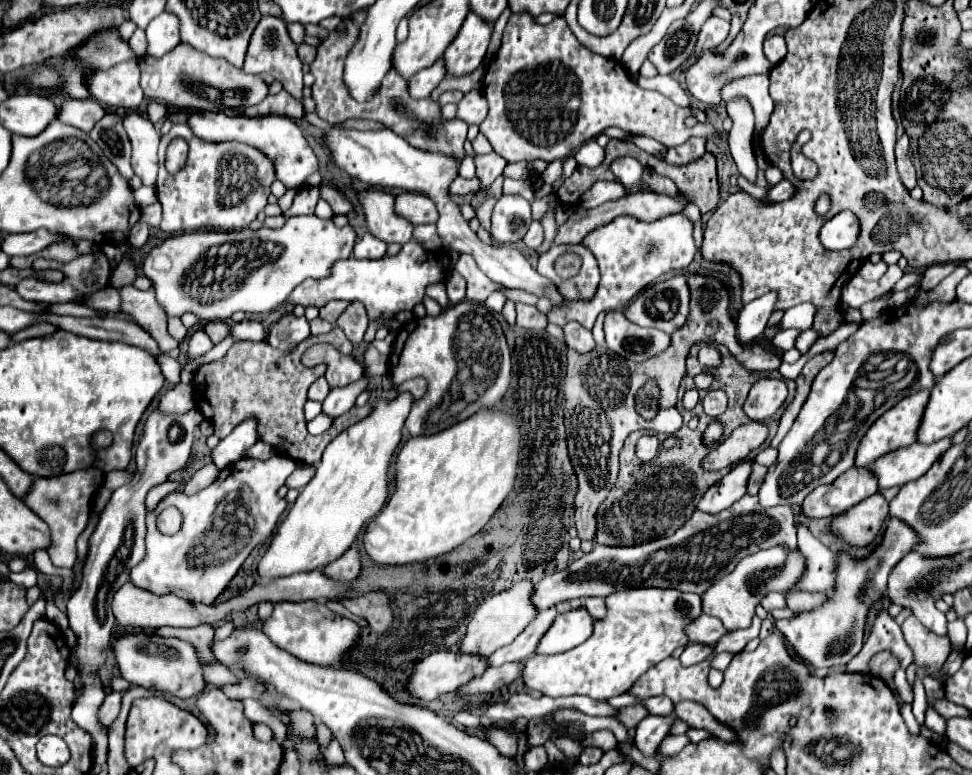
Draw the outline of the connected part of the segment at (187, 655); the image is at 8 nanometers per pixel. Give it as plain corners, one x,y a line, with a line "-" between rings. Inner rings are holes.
124,631
120,639
112,641
120,675
144,689
168,693
178,699
192,699
206,691
204,663
192,643
176,637
158,637
146,631

